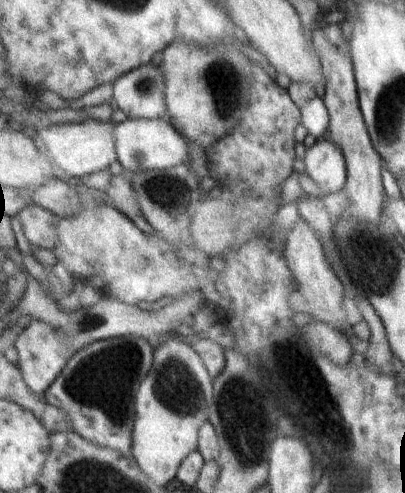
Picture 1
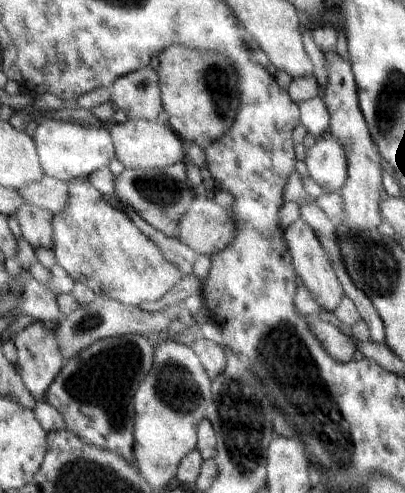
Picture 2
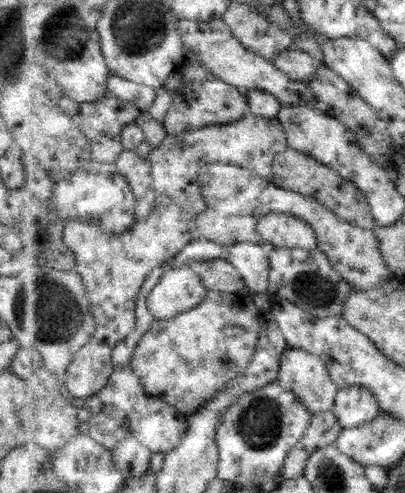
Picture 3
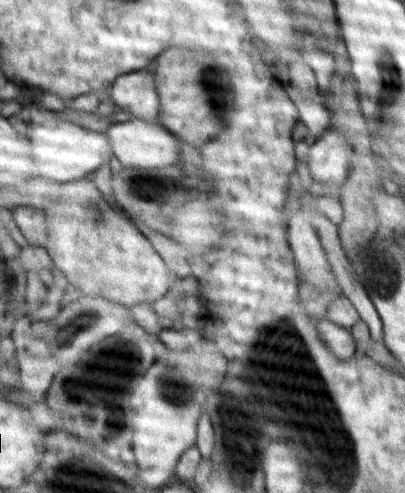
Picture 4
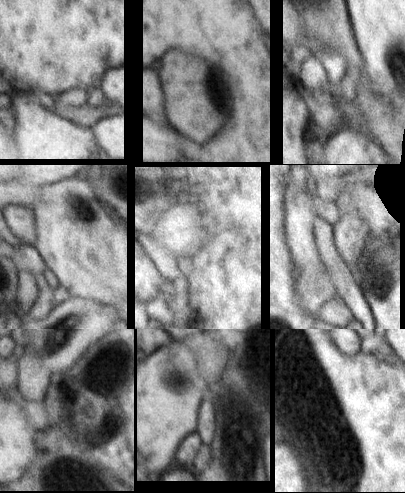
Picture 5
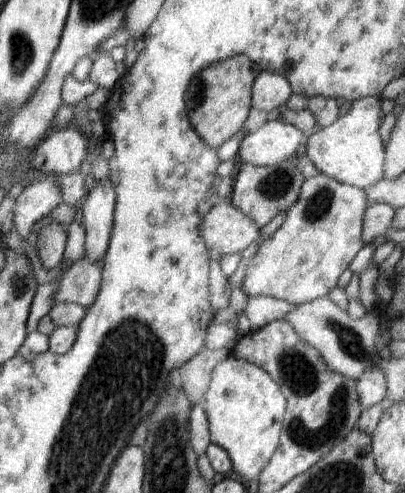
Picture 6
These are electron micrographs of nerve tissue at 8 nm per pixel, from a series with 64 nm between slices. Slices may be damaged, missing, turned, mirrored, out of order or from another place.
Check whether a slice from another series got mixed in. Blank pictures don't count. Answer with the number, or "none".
3

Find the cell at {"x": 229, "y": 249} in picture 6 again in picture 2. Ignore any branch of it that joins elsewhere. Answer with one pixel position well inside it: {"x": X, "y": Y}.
{"x": 208, "y": 229}

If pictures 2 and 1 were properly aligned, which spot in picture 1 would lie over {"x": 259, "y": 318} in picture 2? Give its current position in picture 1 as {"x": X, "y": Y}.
{"x": 259, "y": 318}

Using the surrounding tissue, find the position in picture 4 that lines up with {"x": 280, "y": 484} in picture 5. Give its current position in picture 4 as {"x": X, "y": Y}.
{"x": 275, "y": 485}

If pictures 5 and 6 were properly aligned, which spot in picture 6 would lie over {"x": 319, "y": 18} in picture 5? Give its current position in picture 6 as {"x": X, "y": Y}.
{"x": 97, "y": 18}

